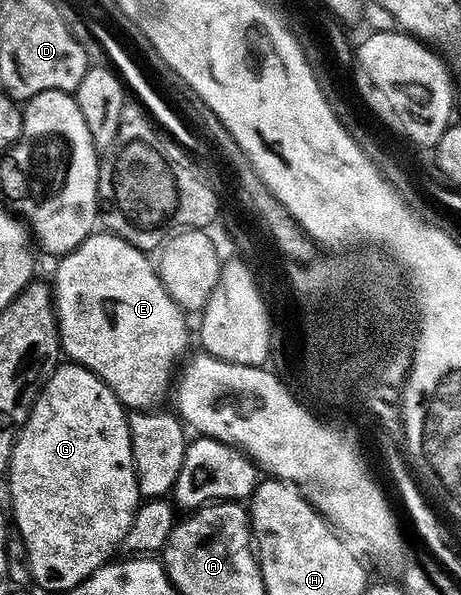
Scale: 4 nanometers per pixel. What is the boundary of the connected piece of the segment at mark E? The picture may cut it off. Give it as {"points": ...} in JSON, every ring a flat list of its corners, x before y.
{"points":[[95,234,75,252,69,252,57,261,58,269,52,279,58,337,62,340,63,353,73,363,99,376,116,394,123,408,136,412,158,410,165,405,162,403,169,392,171,395,176,380,178,356,185,357,186,347,190,344,187,313,170,297,150,259,147,253,118,236]]}

